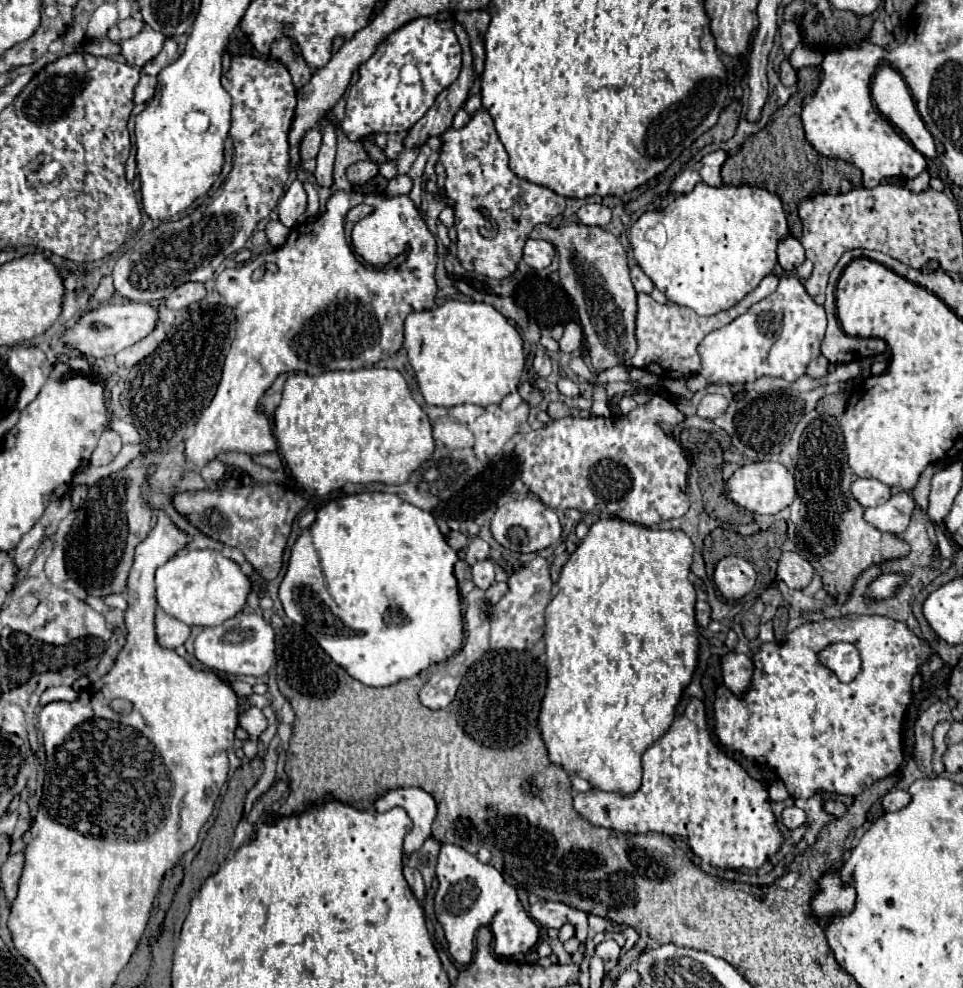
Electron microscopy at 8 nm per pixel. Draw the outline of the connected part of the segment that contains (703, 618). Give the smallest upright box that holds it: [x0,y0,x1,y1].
[695,601,711,627]

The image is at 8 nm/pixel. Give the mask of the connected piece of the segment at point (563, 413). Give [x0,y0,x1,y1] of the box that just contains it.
[547,401,571,419]

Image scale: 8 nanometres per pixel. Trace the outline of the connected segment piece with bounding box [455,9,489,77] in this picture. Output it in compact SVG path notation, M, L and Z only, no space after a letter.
M485 9L471 11L471 13L455 13L455 19L463 23L469 35L469 45L473 53L473 71L475 71L475 77L479 77L483 73L483 61L485 61L483 37L489 27L489 13Z

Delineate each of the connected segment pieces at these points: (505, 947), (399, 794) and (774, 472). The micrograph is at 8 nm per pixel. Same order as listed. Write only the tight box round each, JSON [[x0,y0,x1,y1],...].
[[435,845,539,965],[375,787,437,855],[725,463,795,515]]

